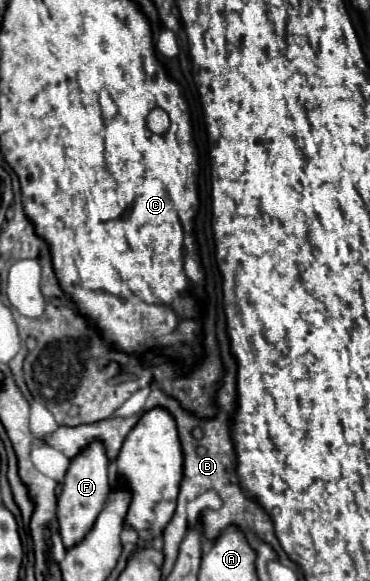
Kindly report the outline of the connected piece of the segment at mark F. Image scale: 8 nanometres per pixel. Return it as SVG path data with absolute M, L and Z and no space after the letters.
M99 439L91 441L87 447L83 447L77 453L77 457L71 459L71 465L65 473L65 479L61 483L61 493L57 499L59 533L61 533L65 547L73 547L75 543L79 543L85 537L85 533L93 527L97 515L101 513L101 509L107 501L107 493L111 489L107 467L109 467L109 457L107 457L103 441L99 441Z

